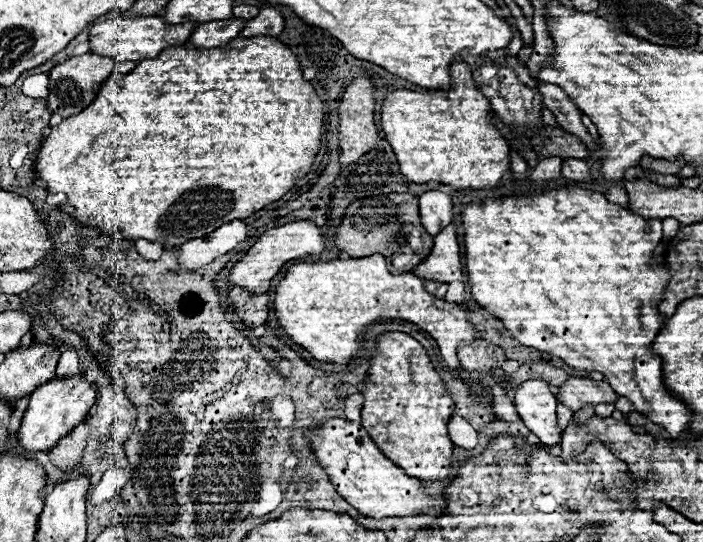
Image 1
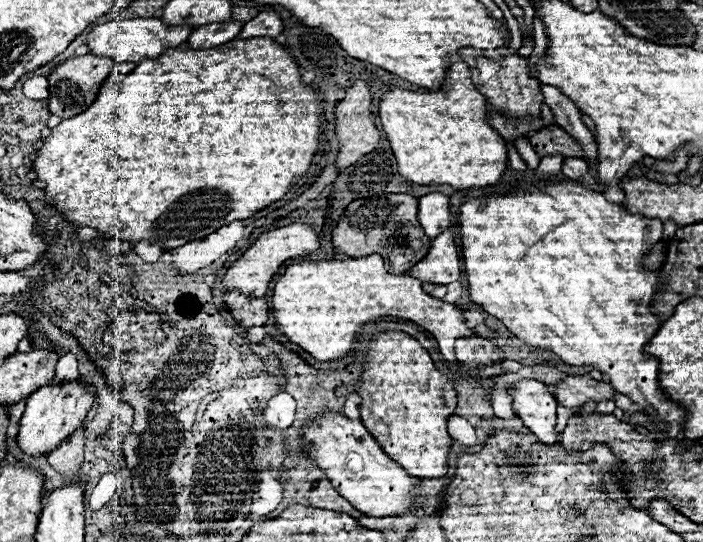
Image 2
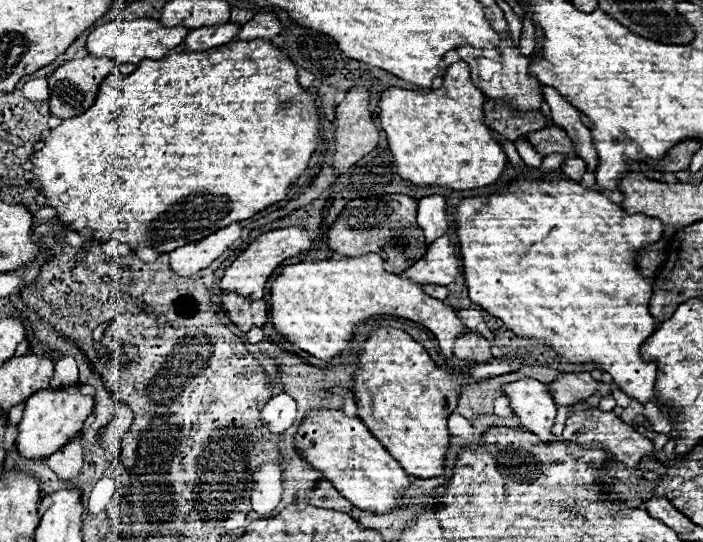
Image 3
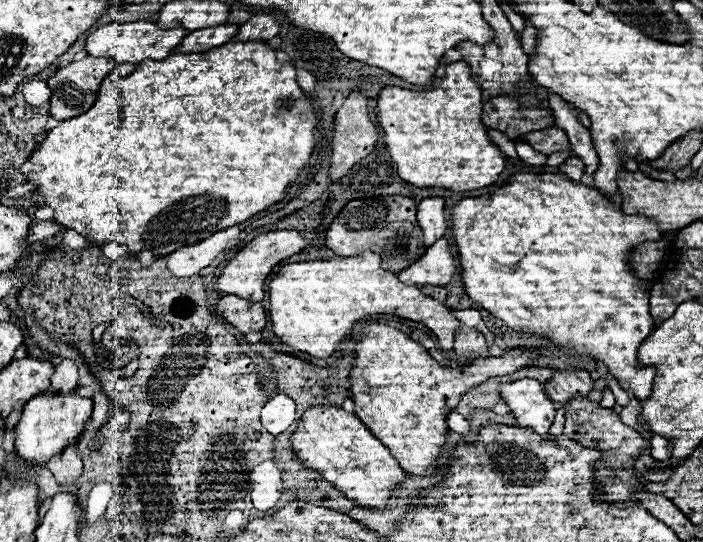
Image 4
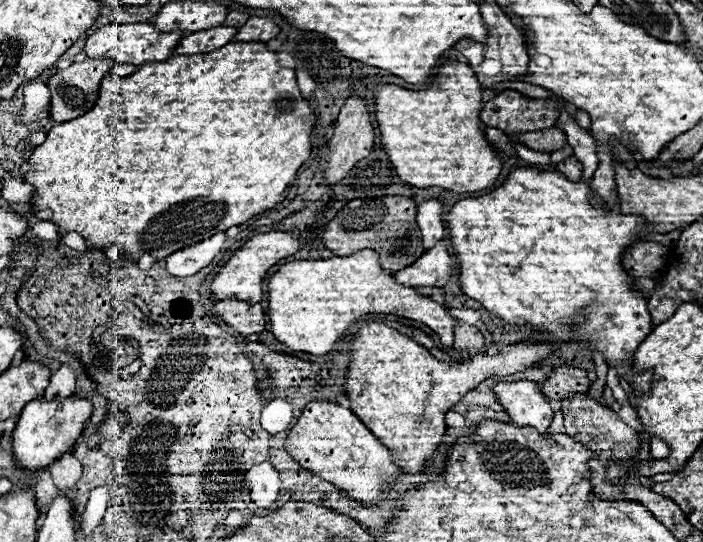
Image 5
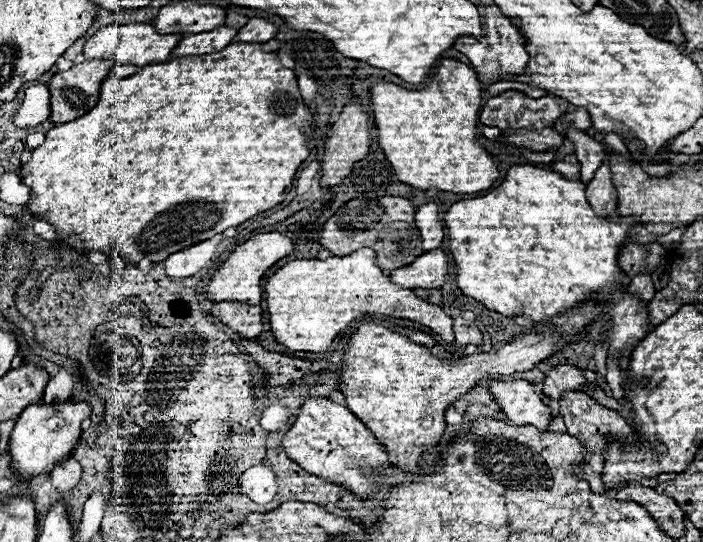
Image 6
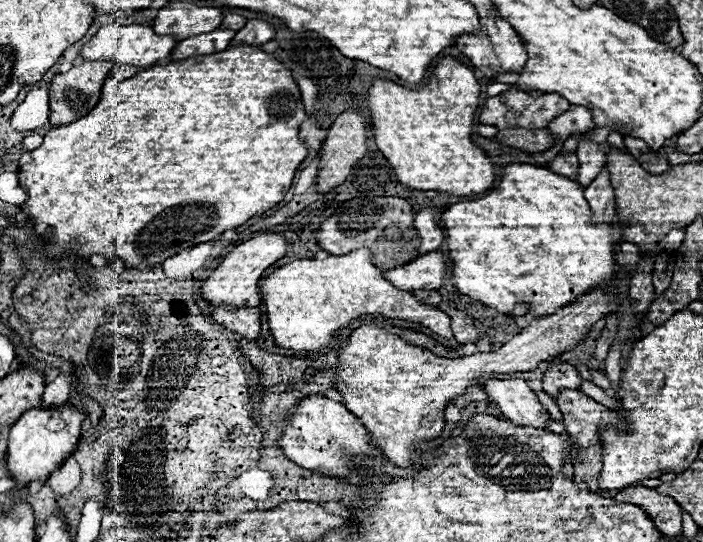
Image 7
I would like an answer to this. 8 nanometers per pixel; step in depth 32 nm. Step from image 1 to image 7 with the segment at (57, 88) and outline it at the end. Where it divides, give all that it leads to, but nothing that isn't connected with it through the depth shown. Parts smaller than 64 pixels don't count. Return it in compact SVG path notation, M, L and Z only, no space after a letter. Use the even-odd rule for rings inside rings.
M82 62L78 66L72 66L68 72L54 76L54 80L50 82L50 124L64 126L90 114L100 100L102 84L108 78L110 68L110 62Z

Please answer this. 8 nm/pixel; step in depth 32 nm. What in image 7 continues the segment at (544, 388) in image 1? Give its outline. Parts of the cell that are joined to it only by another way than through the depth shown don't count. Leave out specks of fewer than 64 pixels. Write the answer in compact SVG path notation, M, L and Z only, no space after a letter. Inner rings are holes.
M490 378L484 382L484 392L496 410L512 424L544 428L548 412L542 408L534 390L522 378Z

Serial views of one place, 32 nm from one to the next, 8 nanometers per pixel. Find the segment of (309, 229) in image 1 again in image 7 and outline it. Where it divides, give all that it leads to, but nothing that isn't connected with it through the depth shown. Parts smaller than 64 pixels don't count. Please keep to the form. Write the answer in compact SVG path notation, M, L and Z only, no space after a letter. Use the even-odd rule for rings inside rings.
M262 234L258 238L252 238L240 246L236 246L228 256L210 272L210 276L202 282L200 294L210 306L234 306L234 308L252 308L260 304L258 294L258 280L262 278L262 272L272 266L276 260L280 260L286 254L286 238L278 234Z

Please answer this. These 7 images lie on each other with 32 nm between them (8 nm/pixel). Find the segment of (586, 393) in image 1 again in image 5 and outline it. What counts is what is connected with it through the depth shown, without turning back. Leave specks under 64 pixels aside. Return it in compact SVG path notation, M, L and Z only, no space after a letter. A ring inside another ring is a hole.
M558 366L542 384L542 392L550 400L564 400L572 392L586 394L590 390L590 384L592 382L586 378L586 370L574 366Z

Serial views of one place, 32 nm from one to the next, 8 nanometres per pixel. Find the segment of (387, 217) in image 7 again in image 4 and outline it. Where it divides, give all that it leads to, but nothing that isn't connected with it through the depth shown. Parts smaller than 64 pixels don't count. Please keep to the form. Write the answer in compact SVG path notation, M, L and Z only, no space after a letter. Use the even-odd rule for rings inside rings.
M378 196L366 200L350 200L334 218L326 232L326 246L336 256L356 256L364 250L378 252L382 268L388 272L400 272L414 264L422 254L422 232L416 222L416 204L406 196ZM408 224L414 228L408 232Z

